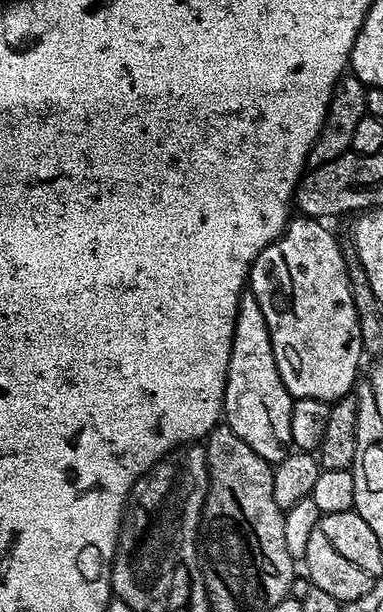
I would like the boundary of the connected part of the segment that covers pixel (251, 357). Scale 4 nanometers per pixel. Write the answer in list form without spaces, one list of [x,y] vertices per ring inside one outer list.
[[[244,293],[237,309],[222,418],[226,426],[231,427],[233,433],[237,433],[237,437],[241,437],[241,441],[253,449],[253,453],[257,453],[257,457],[274,465],[285,458],[292,446],[289,433],[292,402],[291,394],[281,381],[281,373],[277,373],[265,313],[261,313],[261,305],[257,305],[254,295]]]

